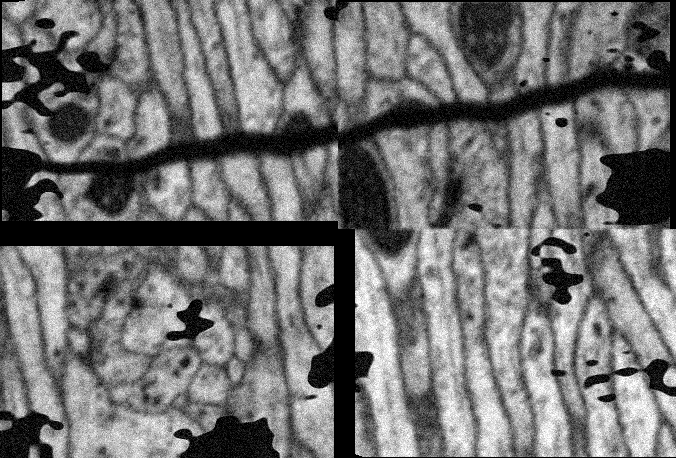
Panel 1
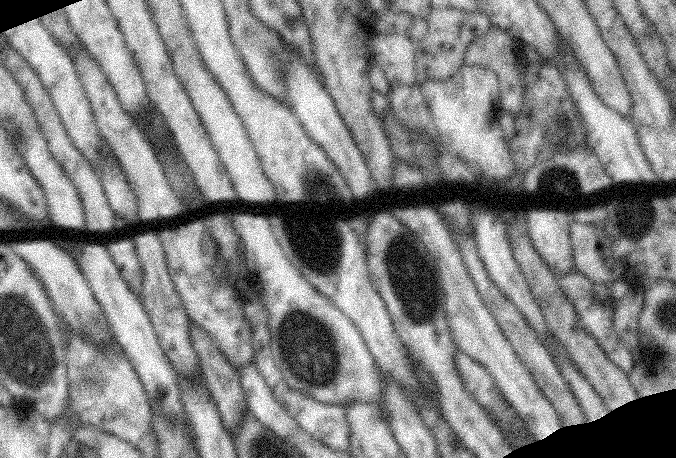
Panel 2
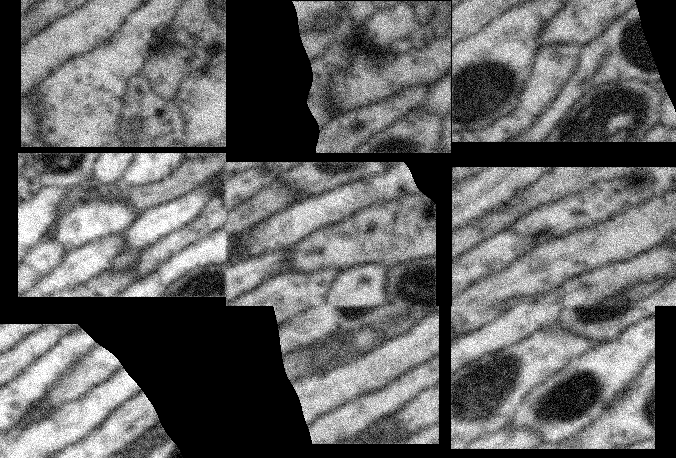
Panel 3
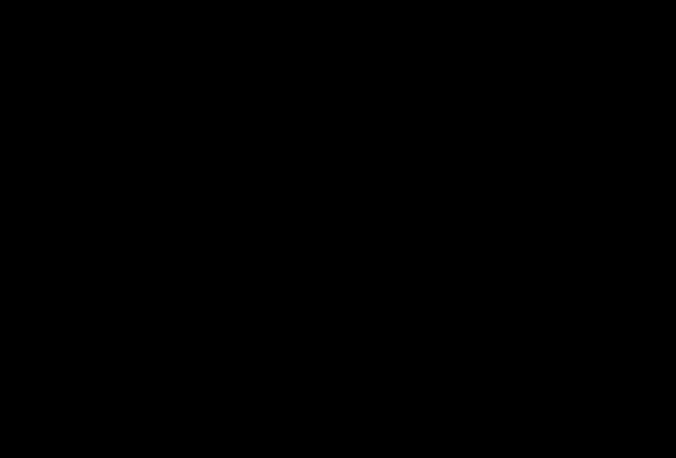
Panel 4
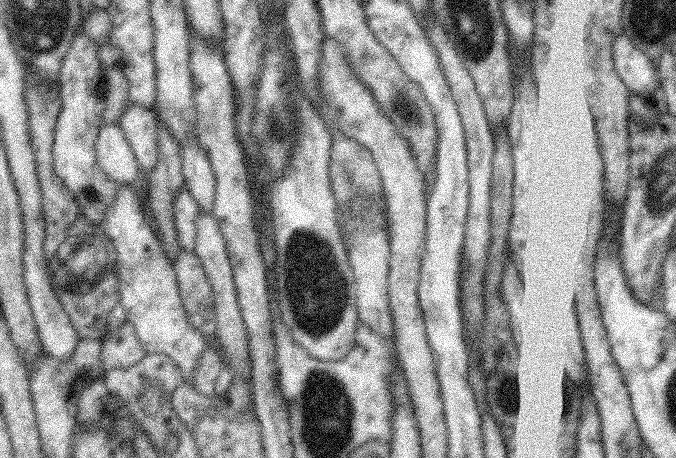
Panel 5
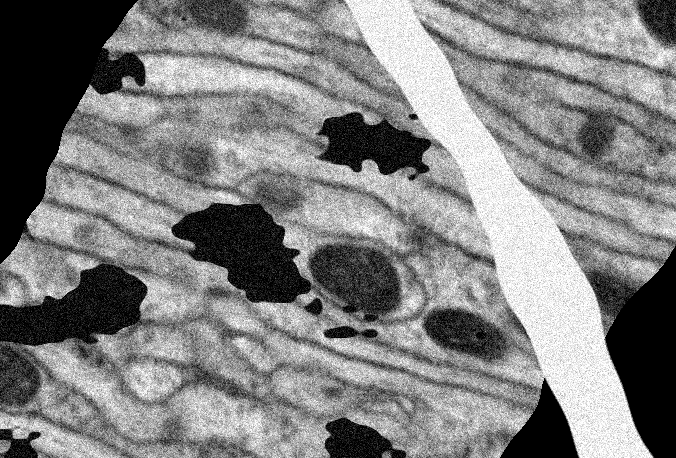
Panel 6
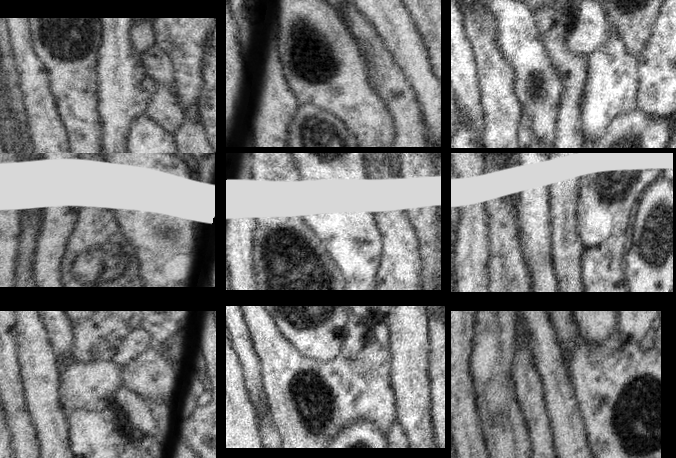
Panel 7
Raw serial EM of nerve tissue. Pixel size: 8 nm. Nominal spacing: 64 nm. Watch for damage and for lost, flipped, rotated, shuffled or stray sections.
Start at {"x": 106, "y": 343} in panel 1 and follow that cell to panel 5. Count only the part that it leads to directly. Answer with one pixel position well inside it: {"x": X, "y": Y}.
{"x": 123, "y": 349}

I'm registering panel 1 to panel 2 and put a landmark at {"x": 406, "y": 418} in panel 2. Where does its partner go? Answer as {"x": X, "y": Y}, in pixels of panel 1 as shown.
{"x": 344, "y": 33}

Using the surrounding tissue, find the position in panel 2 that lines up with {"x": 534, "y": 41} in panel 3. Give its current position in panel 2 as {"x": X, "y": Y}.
{"x": 357, "y": 406}

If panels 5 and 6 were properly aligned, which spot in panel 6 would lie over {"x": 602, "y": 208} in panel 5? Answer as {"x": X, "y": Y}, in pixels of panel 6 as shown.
{"x": 451, "y": 5}

